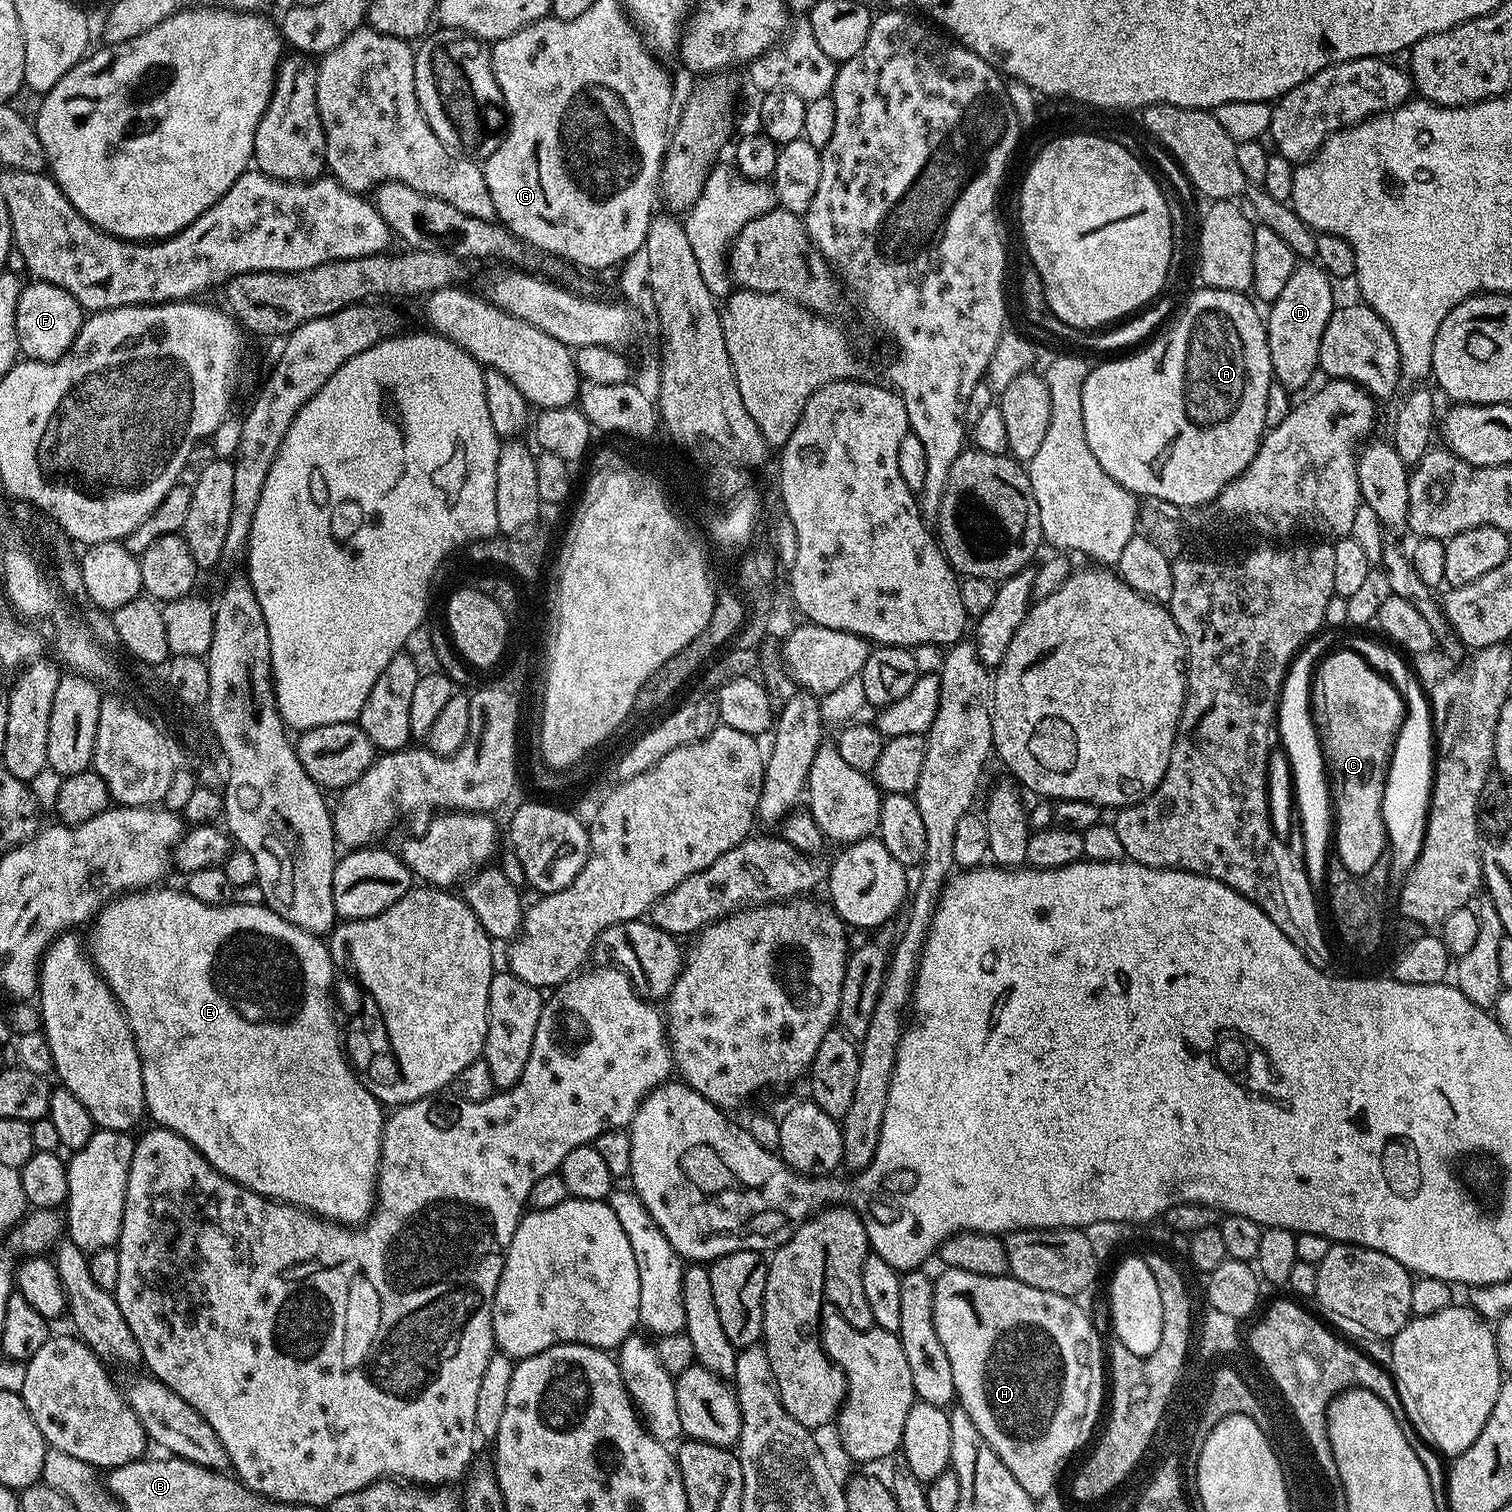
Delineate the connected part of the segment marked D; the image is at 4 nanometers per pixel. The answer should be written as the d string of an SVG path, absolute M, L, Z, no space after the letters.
M1304 262L1292 273L1290 282L1286 282L1286 290L1278 294L1278 298L1271 301L1272 308L1266 312L1266 327L1268 330L1268 345L1270 346L1270 362L1272 363L1272 375L1275 383L1281 389L1294 394L1299 388L1304 388L1312 380L1312 375L1317 375L1318 365L1320 363L1320 339L1322 330L1326 330L1326 322L1331 318L1334 311L1332 304L1332 284L1327 272L1319 266L1313 266L1311 263Z

